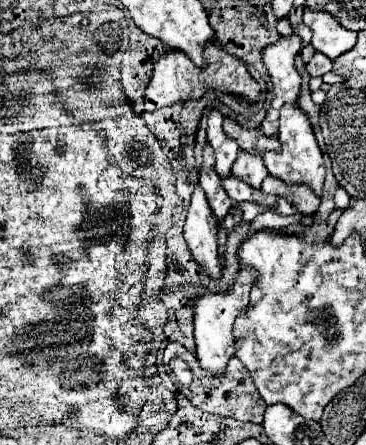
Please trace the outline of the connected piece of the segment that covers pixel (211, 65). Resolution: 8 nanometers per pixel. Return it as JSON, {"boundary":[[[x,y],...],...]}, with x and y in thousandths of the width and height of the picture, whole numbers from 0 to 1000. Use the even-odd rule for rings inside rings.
{"boundary":[[[571,94],[555,112],[560,144],[544,153],[511,130],[495,112],[456,112],[423,144],[418,144],[418,166],[413,180],[396,198],[396,252],[418,252],[445,238],[467,238],[489,225],[516,225],[516,220],[549,220],[560,202],[593,198],[604,207],[626,211],[658,211],[664,220],[680,220],[697,229],[708,220],[708,189],[686,175],[686,166],[669,153],[669,139],[653,135],[648,126],[626,121],[609,112],[598,94]]]}

